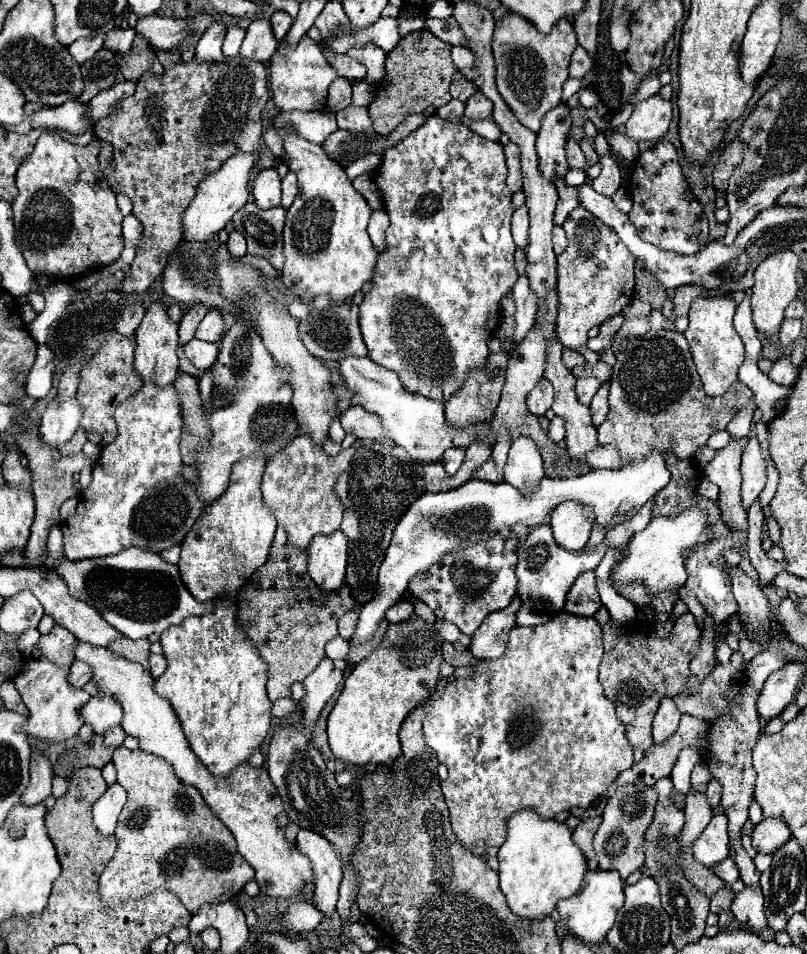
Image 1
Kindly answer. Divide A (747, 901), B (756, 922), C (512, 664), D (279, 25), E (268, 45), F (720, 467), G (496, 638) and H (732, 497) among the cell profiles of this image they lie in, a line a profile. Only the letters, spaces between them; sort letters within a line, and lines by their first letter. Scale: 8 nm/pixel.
A B
C
D
E
F H
G

